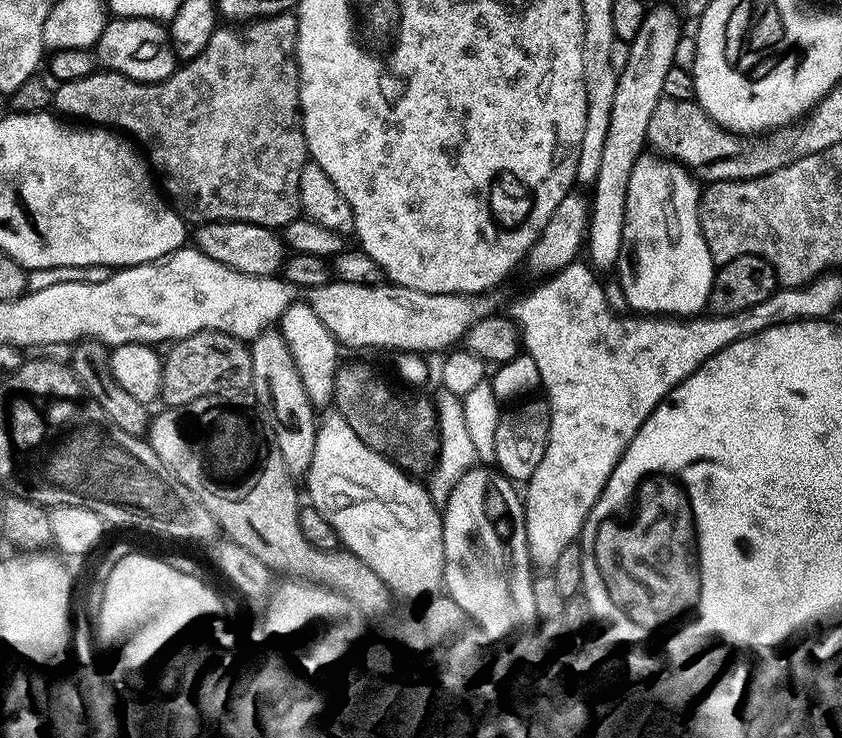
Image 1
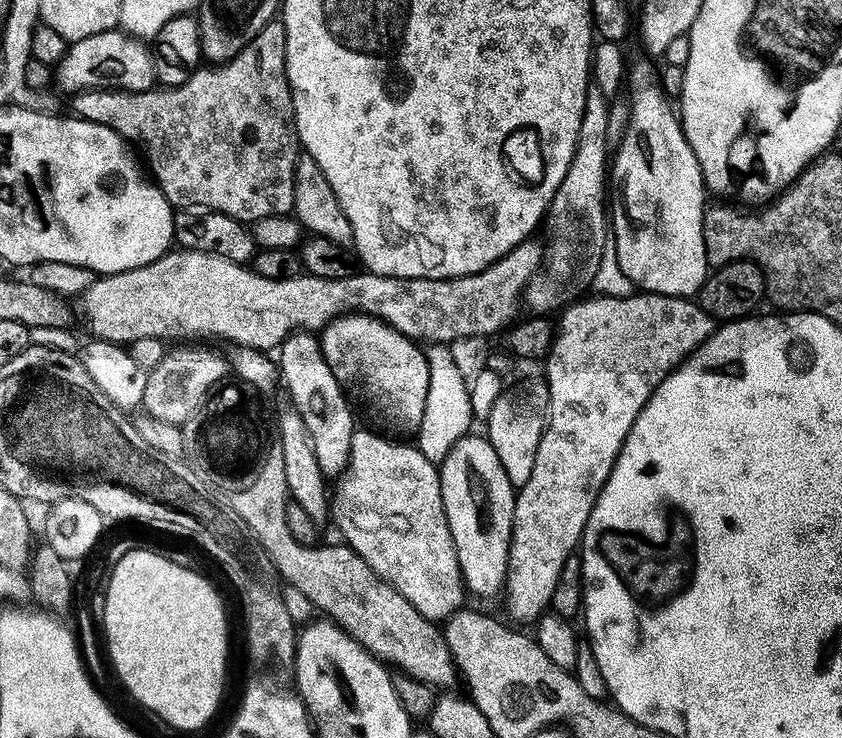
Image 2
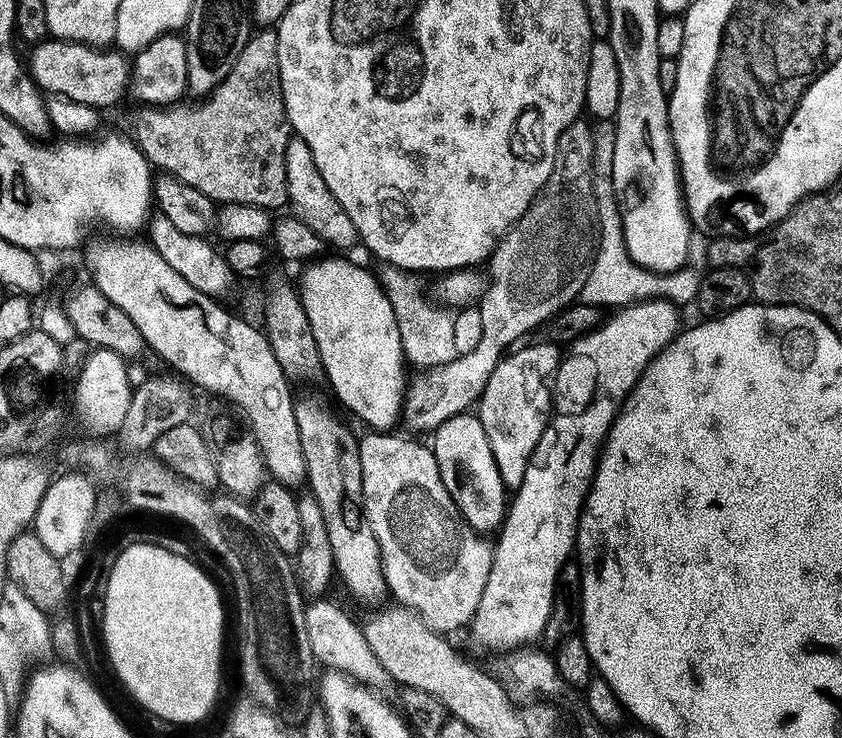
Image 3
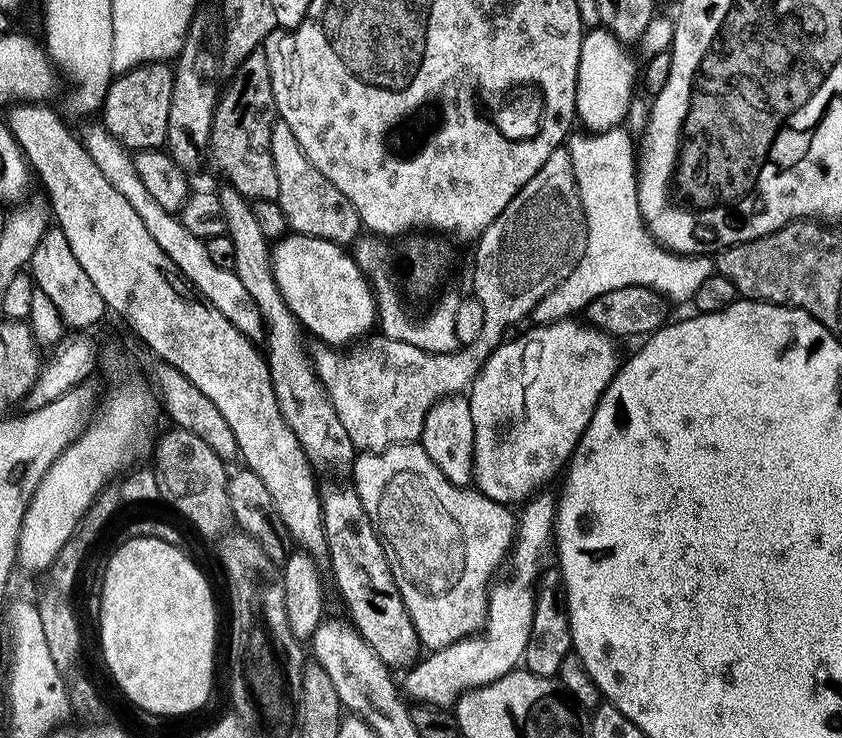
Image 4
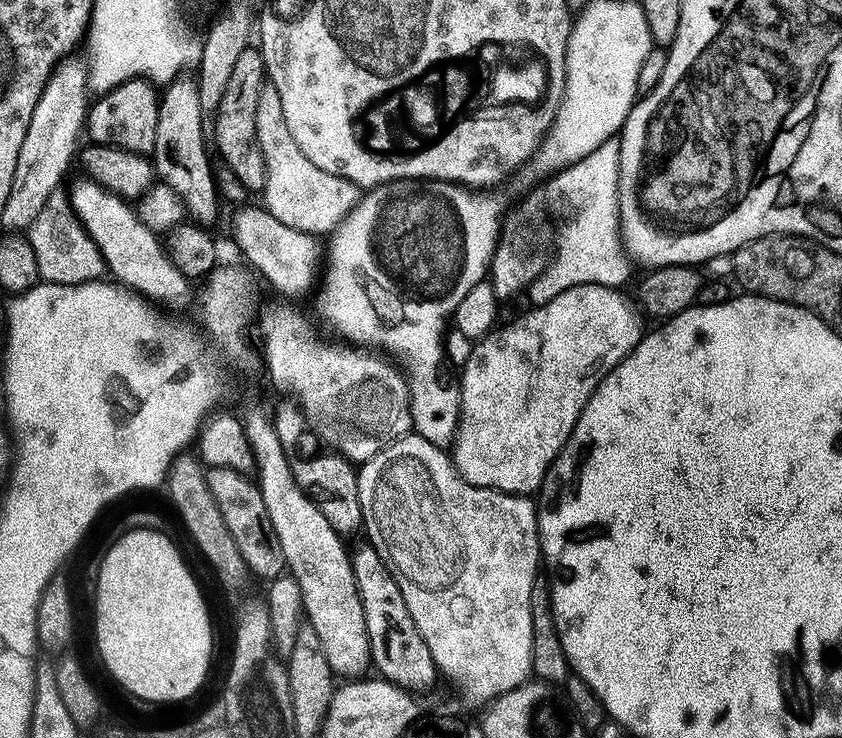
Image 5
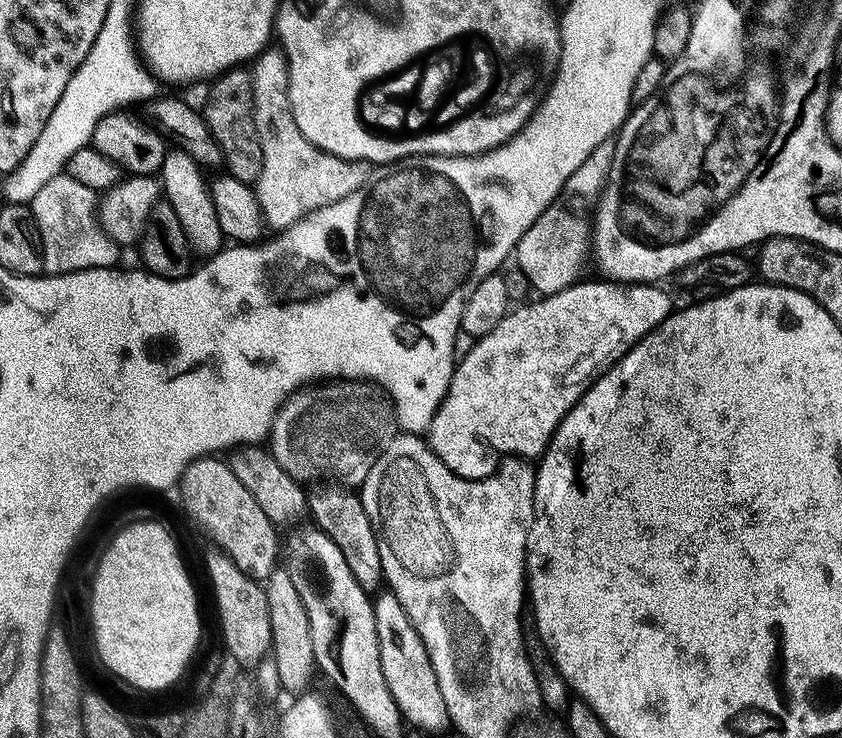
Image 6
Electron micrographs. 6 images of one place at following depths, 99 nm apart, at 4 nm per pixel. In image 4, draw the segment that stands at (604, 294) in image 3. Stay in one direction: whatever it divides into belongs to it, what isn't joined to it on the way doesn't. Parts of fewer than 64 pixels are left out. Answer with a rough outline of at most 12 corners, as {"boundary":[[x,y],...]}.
{"boundary":[[627,127],[566,147],[586,254],[533,325],[583,313],[598,294],[646,286],[691,301],[711,255],[669,252],[636,198]]}

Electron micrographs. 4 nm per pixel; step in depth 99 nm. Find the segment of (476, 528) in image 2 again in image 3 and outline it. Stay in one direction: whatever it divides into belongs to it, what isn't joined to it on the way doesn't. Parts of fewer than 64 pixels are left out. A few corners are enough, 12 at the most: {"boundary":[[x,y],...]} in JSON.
{"boundary":[[479,415],[431,433],[438,474],[464,521],[495,533],[506,489]]}

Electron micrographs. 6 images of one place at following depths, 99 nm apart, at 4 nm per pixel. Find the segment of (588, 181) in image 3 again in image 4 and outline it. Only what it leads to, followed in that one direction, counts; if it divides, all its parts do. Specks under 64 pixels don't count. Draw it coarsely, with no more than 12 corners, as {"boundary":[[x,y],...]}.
{"boundary":[[567,147],[475,241],[482,334],[364,338],[314,363],[357,450],[419,441],[582,262]]}

